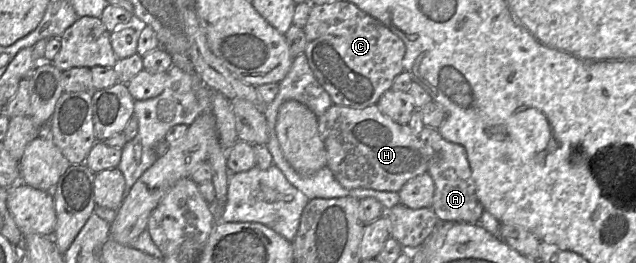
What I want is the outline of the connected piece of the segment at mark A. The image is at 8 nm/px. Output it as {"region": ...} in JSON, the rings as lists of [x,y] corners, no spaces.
{"region":[[[424,126],[419,134],[428,160],[428,173],[433,179],[435,191],[432,208],[439,222],[479,223],[484,208],[476,194],[476,187],[463,146],[445,140],[437,129]]]}

